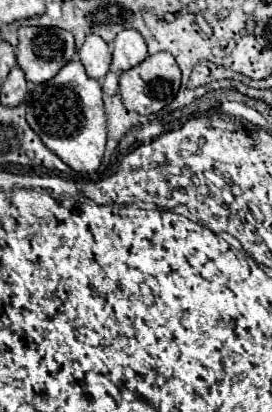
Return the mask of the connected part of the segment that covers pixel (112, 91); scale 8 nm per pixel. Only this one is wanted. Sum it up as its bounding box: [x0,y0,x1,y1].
[102,71,118,95]

